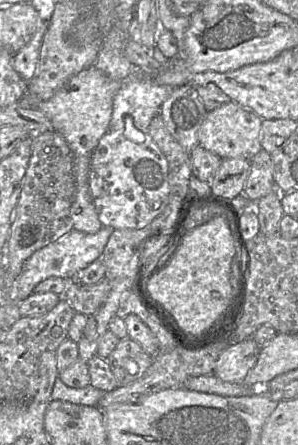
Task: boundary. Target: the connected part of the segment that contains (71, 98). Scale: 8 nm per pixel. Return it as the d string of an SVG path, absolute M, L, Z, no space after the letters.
M93 65L73 75L49 100L34 101L28 94L22 99L27 105L36 106L50 119L53 129L66 140L72 152L75 190L71 204L73 229L94 234L102 227L89 190L91 157L99 140L110 127L113 98L121 82L107 76Z

